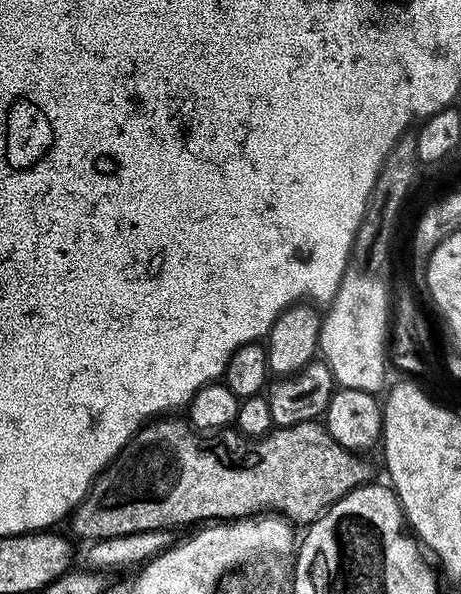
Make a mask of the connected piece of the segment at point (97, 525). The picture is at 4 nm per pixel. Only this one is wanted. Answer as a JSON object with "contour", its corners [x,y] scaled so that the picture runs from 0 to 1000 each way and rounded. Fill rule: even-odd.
{"contour":[[[328,707],[317,712],[302,726],[291,731],[271,747],[267,759],[247,771],[219,796],[206,803],[180,843],[163,854],[152,867],[154,879],[152,897],[165,907],[184,906],[180,909],[208,909],[221,906],[280,902],[284,897],[323,896],[332,891],[354,891],[377,894],[384,886],[410,886],[419,879],[423,882],[449,882],[460,875],[508,875],[512,872],[540,872],[560,869],[573,862],[594,862],[623,874],[633,882],[672,882],[685,879],[688,874],[707,862],[716,852],[731,842],[740,842],[761,825],[772,825],[777,818],[794,818],[807,810],[805,785],[794,778],[790,766],[779,761],[753,758],[740,747],[731,747],[731,741],[722,741],[722,734],[707,721],[703,721],[688,707],[657,709],[653,714],[636,717],[618,717],[612,721],[590,722],[588,729],[573,732],[560,739],[527,764],[521,778],[510,778],[510,771],[484,751],[464,751],[458,744],[432,744],[434,732],[425,729],[412,710],[390,707],[390,710],[362,710],[371,707]]]}

